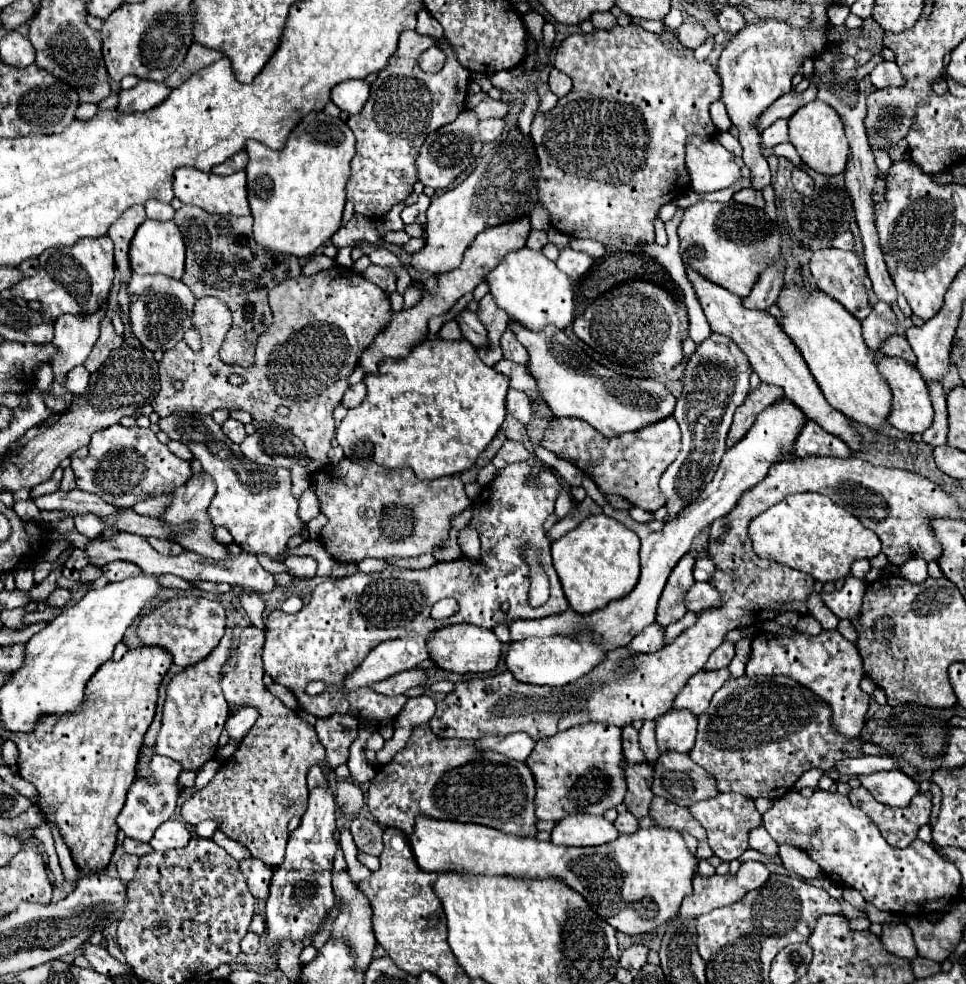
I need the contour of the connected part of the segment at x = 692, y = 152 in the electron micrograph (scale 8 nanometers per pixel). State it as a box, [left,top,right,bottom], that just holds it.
[685,137,741,193]

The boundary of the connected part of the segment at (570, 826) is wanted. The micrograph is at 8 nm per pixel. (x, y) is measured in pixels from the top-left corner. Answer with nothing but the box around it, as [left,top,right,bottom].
[551,813,619,845]

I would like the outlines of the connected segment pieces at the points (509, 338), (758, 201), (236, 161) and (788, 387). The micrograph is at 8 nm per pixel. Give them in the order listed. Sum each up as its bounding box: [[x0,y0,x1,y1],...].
[[501,329,529,365],[733,189,765,207],[213,149,247,175],[685,267,861,451]]

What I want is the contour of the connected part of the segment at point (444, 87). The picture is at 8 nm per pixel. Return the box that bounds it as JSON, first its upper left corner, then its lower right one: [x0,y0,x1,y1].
[339,31,469,221]

